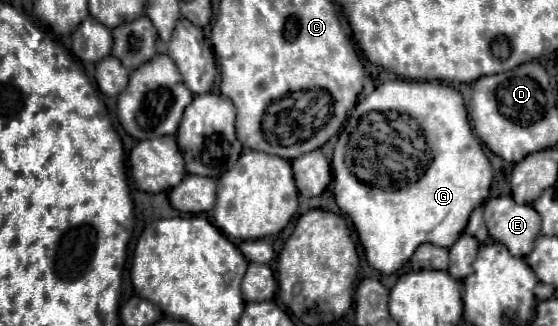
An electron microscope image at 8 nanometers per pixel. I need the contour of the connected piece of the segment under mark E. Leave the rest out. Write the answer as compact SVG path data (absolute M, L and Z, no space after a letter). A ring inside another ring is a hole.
M510 195L490 199L484 205L484 221L490 237L508 247L516 257L526 257L540 235L540 215L532 205L518 205Z

